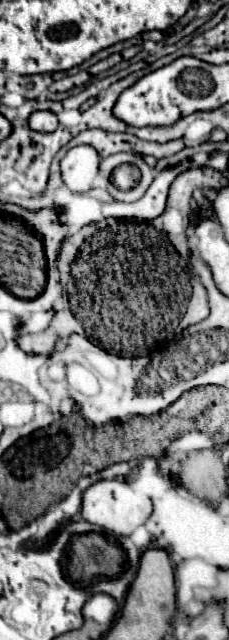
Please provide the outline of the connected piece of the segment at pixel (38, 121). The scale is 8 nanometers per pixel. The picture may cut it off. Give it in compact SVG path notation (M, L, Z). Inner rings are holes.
M33 112L29 118L29 126L35 132L55 132L59 122L53 112Z

